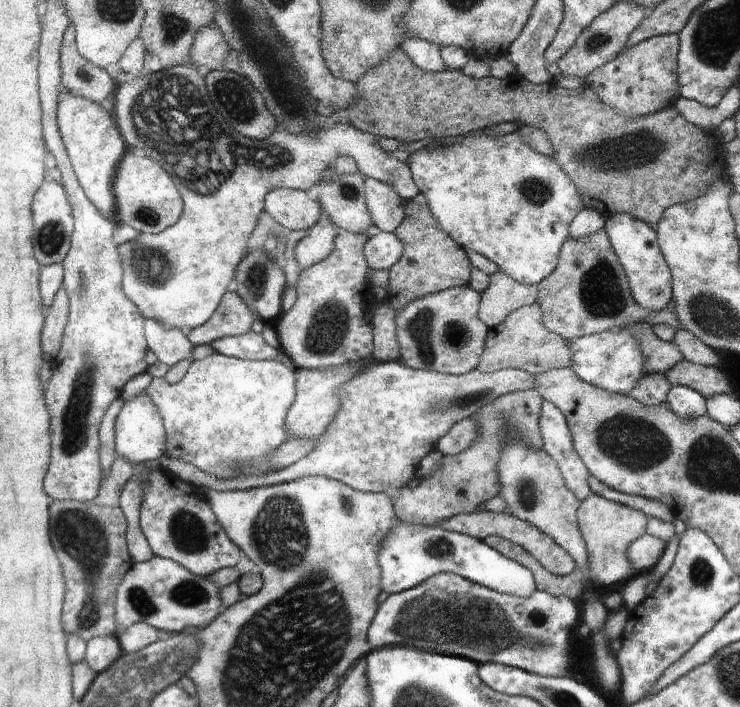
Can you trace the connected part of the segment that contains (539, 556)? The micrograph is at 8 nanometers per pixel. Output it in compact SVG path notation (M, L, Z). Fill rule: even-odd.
M496 511L464 513L452 516L452 518L440 522L440 524L436 526L450 532L476 537L481 541L490 535L509 540L526 549L548 572L558 576L570 575L576 567L575 559L571 553L564 547L561 547L548 533L539 529L536 525L530 524L528 521L520 520L518 517L508 513L497 513Z

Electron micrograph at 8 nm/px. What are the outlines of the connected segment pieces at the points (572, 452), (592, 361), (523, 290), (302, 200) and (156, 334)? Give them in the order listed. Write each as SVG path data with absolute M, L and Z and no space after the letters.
M550 401L543 402L542 414L539 418L540 428L542 428L543 446L542 448L558 463L562 476L564 477L566 486L573 492L579 501L584 500L590 495L591 488L588 478L590 478L589 470L573 445L572 433L569 431L566 417L562 411Z
M627 329L617 333L606 331L571 340L573 371L590 384L616 394L625 394L646 375L646 360L639 342Z
M498 269L490 276L489 285L481 294L482 300L479 307L479 316L487 323L489 328L499 326L507 316L512 314L517 308L536 303L538 299L537 285L520 284L519 281L514 280L508 273Z
M274 189L266 196L265 212L287 231L312 228L322 218L320 202L300 189Z
M146 320L148 346L156 358L168 366L190 359L194 351L191 340L179 328L168 328L157 320Z

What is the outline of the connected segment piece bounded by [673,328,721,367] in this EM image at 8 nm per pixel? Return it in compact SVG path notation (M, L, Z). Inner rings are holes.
M684 328L676 330L673 342L681 350L683 358L693 363L715 367L718 362L721 362L713 348L704 344L697 336L694 336L694 334Z

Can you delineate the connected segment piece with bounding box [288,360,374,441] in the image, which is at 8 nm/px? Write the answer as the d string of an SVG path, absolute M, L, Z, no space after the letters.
M368 360L360 363L350 363L340 365L339 367L330 367L326 370L299 369L295 372L298 385L295 395L294 405L296 408L288 411L288 424L292 424L292 438L301 439L318 439L327 431L331 420L335 418L339 412L339 388L344 383L350 382L352 378L366 368L368 364L372 364L374 360Z

